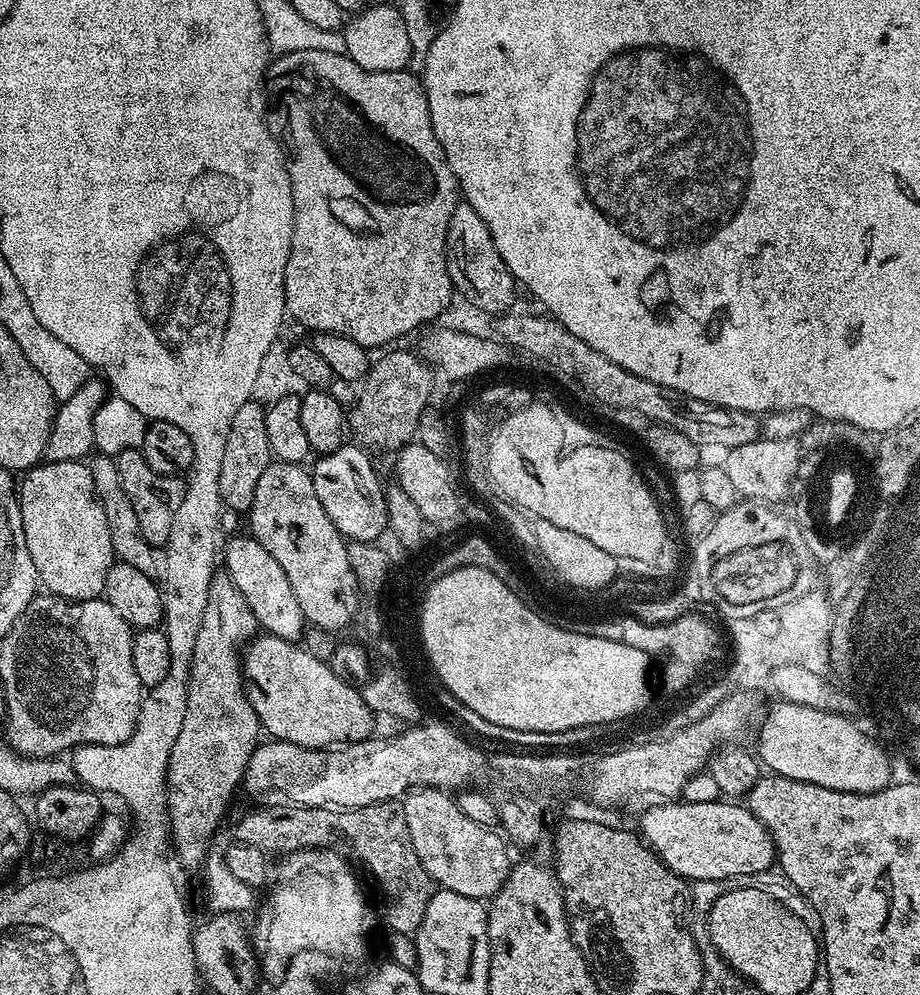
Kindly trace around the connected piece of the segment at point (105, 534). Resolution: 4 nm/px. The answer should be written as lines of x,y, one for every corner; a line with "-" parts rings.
78,460
45,461
29,469
19,483
20,513
27,550
34,561
37,579
45,591
68,600
86,601
103,595
106,574
115,563
113,542
105,511
94,490
91,469

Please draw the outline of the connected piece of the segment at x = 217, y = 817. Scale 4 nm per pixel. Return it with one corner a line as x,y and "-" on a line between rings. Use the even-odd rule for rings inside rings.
226,574
212,577
210,598
206,614
202,614
202,626
198,630
198,642
194,642
194,658
188,679
188,705
186,718
182,718
182,730
178,730
178,742
168,759
168,823
170,844
174,856
184,868
203,869
208,849
214,844
212,835
224,820
224,811
232,795
243,785
244,772
262,736
260,719
250,706
244,673
242,671
242,649
257,635
258,625
254,614
246,606
246,598
234,586

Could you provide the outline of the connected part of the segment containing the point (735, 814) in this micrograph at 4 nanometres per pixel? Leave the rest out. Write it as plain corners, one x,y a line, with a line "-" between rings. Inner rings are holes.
656,802
640,820
639,831
649,848
672,872
693,882
756,876
776,860
772,835
740,802
-
680,803
680,804
676,804

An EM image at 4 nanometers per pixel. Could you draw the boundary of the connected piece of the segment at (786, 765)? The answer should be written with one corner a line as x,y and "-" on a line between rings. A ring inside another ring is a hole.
776,702
772,709
768,712
768,717
760,724
760,752
758,751
758,759
769,773
777,776
785,776
786,778
794,778
798,782
806,782
807,784
817,784
818,786
826,786
830,790
842,790
843,792
857,792
858,794
870,794
888,787
888,781
884,779
884,775
890,776
890,770
887,765
889,763
889,754
873,737
864,733
860,729
859,723
855,719
849,718
838,713
826,713
820,709
812,709
810,706
789,704
785,702

